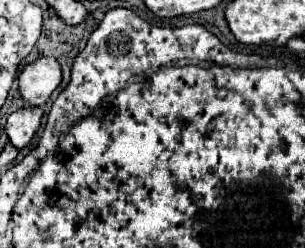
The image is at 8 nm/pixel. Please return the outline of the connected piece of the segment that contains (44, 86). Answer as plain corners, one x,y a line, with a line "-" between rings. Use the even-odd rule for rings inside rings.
38,57
36,61
28,63
20,77
18,87
22,99
32,107
44,107
48,97
62,81
60,63
54,57

